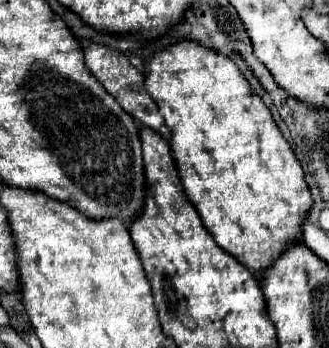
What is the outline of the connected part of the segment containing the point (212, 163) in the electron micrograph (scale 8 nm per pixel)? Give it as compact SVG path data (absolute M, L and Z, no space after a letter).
M179 39L145 57L145 89L159 107L171 131L169 149L175 159L181 185L197 209L203 225L217 245L233 253L247 269L259 275L293 241L301 239L301 223L311 209L311 193L301 163L283 139L263 99L251 91L239 67L215 49L191 39Z

